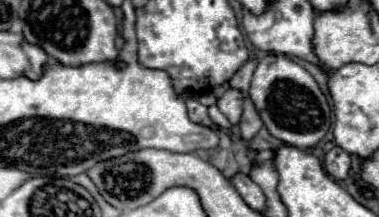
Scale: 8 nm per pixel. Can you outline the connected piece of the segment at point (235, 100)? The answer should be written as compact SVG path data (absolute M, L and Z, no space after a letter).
M227 90L219 100L217 100L219 110L227 116L227 120L231 124L237 124L241 120L241 112L243 112L243 94L239 94L239 90Z

